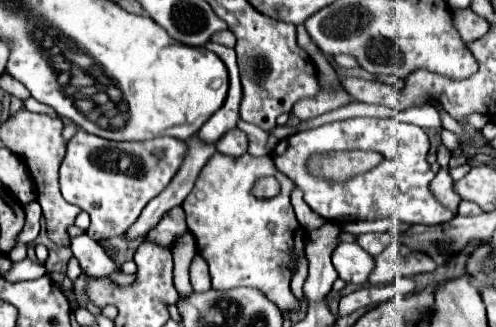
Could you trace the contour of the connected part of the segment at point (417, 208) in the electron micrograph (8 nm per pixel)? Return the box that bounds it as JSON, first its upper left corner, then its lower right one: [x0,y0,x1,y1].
[273,118,455,224]

